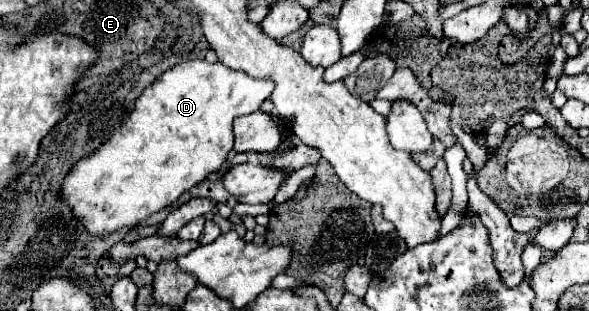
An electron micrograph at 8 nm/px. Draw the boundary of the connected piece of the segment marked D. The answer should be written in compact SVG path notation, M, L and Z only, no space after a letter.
M188 60L188 62L176 64L174 68L166 70L152 86L148 86L148 88L140 94L140 98L138 98L136 104L134 104L132 118L126 120L126 122L122 124L122 130L120 130L118 134L114 134L108 142L104 142L104 144L102 144L98 150L94 150L92 154L88 154L88 156L84 156L84 158L80 158L78 162L74 162L74 166L70 168L68 176L66 176L64 182L62 182L62 188L60 188L60 194L58 194L60 202L66 204L66 206L72 210L74 218L84 226L84 230L86 230L92 238L96 238L96 236L106 236L106 234L116 234L116 232L122 230L122 228L134 228L134 226L138 226L138 224L144 222L148 216L152 216L152 214L156 214L158 210L166 208L168 204L176 202L186 190L190 190L192 186L204 182L204 180L208 178L208 174L220 170L220 166L224 164L224 160L226 160L226 156L228 156L228 152L232 150L232 144L234 144L234 134L232 134L232 120L234 120L234 116L238 116L238 114L252 114L254 110L258 110L258 106L268 98L268 94L272 94L272 90L274 90L274 84L272 84L268 78L258 80L258 78L248 76L246 72L232 72L232 70L226 68L224 64L208 64L206 60Z

